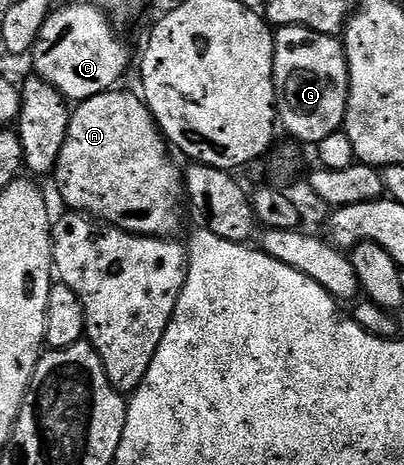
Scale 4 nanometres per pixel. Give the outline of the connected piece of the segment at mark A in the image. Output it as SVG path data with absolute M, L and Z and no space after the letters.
M117 92L100 93L91 99L80 102L72 110L67 127L67 143L63 143L63 151L59 151L59 159L55 170L57 189L61 192L62 199L65 200L64 208L74 213L84 213L106 225L113 225L115 228L128 233L138 233L141 237L176 238L178 236L177 232L181 229L181 204L184 206L187 201L182 170L180 168L177 170L176 163L169 158L171 149L166 142L165 134L157 126L157 120L153 117L153 112L145 106L144 100L136 92L134 92L135 94Z

